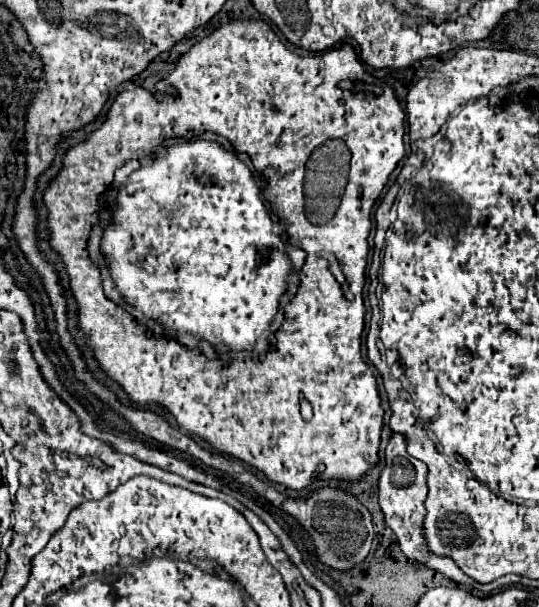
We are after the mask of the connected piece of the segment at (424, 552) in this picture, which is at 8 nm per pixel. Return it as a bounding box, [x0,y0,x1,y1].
[379,434,465,584]

